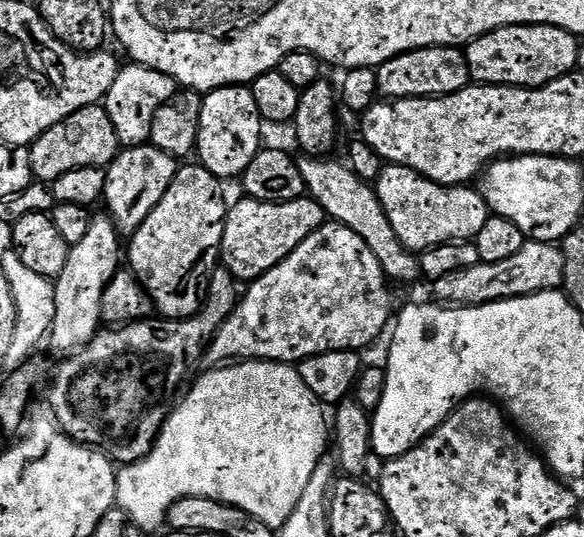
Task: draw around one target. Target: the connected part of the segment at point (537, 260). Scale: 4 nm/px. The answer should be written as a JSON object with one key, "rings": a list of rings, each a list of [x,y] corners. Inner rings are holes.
{"rings":[[[528,242],[508,262],[495,264],[478,263],[471,268],[448,274],[433,281],[432,288],[439,301],[446,306],[469,306],[471,304],[489,304],[492,300],[507,300],[513,296],[530,296],[533,292],[558,290],[563,287],[564,258],[561,247],[554,244]]]}

